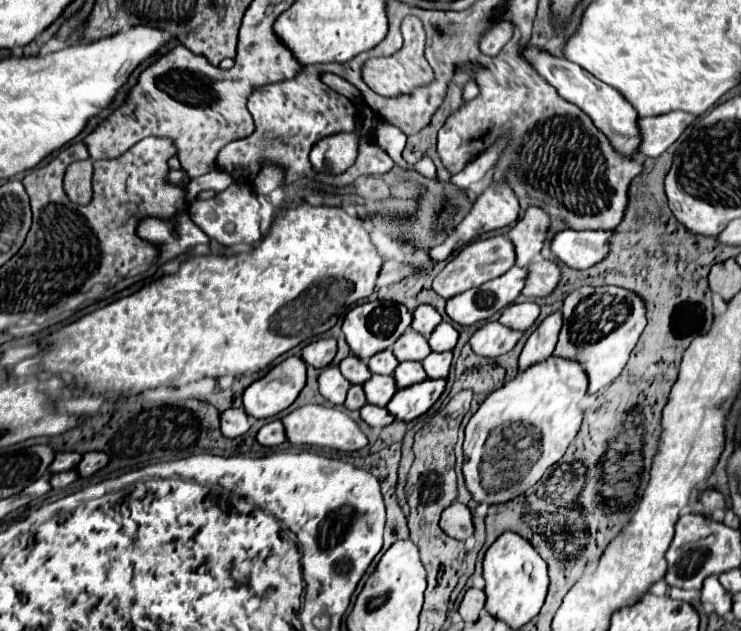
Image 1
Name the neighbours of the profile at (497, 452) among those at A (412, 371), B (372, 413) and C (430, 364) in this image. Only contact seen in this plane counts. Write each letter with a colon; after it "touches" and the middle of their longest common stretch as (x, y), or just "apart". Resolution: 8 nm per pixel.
A: apart
B: apart
C: apart

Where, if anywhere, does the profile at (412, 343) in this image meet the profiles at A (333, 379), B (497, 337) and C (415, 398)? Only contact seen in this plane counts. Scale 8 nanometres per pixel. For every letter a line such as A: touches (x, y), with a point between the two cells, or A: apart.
A: apart
B: apart
C: apart

